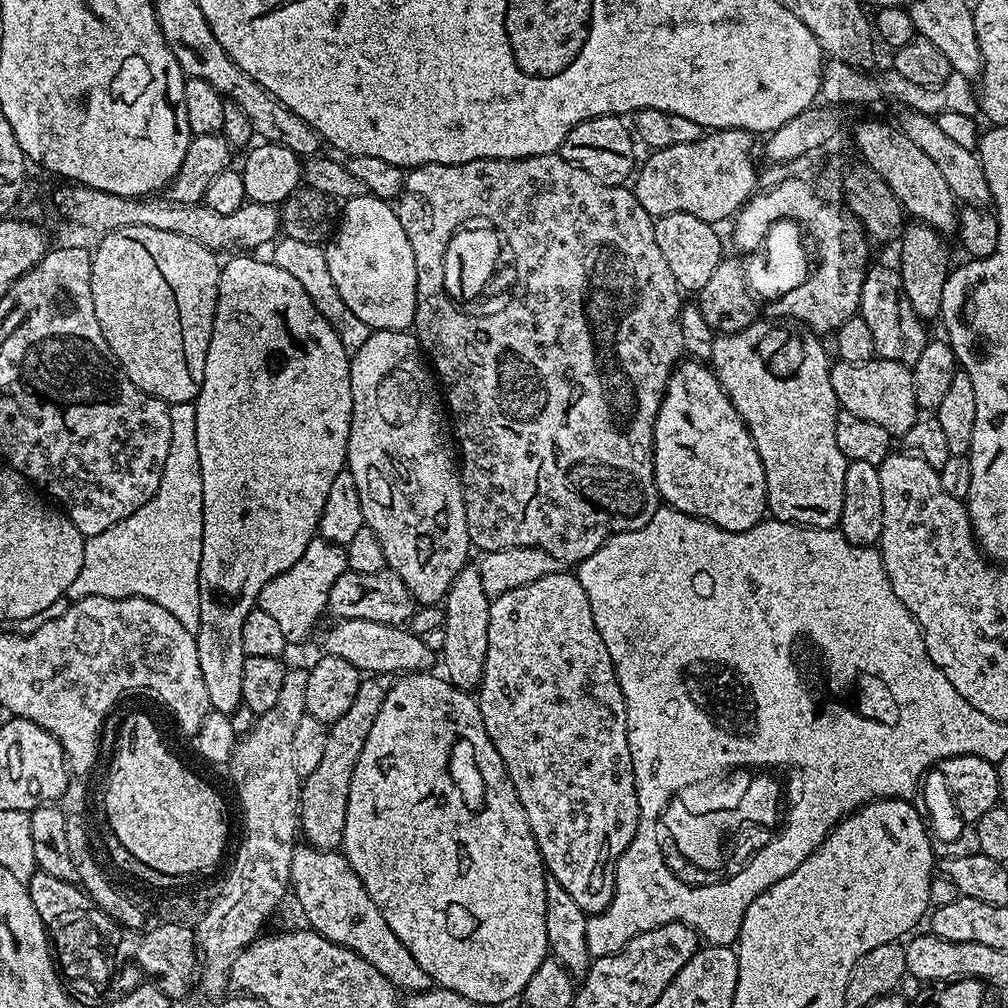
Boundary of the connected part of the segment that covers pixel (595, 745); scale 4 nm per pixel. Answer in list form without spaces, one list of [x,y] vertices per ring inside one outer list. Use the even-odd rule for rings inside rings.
[[[565,570],[546,574],[546,578],[538,578],[538,582],[530,582],[525,588],[510,590],[506,594],[495,597],[489,603],[490,626],[488,627],[488,649],[486,650],[486,666],[484,681],[478,689],[478,703],[482,722],[486,726],[486,734],[498,750],[504,763],[504,769],[512,780],[514,790],[526,810],[526,818],[530,822],[530,830],[536,839],[540,856],[544,860],[547,875],[553,876],[589,914],[606,910],[610,906],[610,898],[614,898],[616,885],[616,863],[621,854],[630,846],[640,821],[640,807],[636,793],[634,766],[630,758],[630,742],[626,726],[626,706],[620,683],[616,677],[616,667],[610,658],[610,650],[606,650],[606,642],[602,642],[602,634],[598,634],[598,626],[594,626],[594,614],[590,614],[590,602],[586,598],[586,590],[582,590],[580,581],[571,571]]]

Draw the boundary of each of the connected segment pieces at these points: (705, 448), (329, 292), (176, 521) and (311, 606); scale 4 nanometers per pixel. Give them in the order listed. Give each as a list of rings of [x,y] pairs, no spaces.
[[[688,358],[672,371],[654,438],[654,478],[667,507],[731,532],[745,532],[765,519],[768,495],[762,458],[758,458],[747,426],[707,363]]]
[[[289,236],[277,239],[274,244],[275,248],[275,264],[289,272],[294,278],[298,278],[298,282],[302,282],[302,286],[310,294],[317,310],[322,314],[322,318],[326,318],[330,322],[330,326],[334,326],[344,349],[349,354],[362,350],[362,345],[366,343],[370,330],[366,326],[366,322],[362,322],[362,318],[358,318],[358,314],[354,314],[354,310],[350,310],[346,306],[346,302],[342,302],[342,294],[338,294],[338,290],[332,285],[330,266],[326,266],[324,248],[310,242],[297,242],[295,238]]]
[[[195,403],[173,404],[170,414],[170,450],[166,453],[166,466],[158,482],[158,490],[134,514],[122,522],[102,530],[102,534],[89,536],[84,541],[82,570],[70,582],[66,593],[69,601],[101,596],[102,598],[146,598],[158,602],[162,610],[170,610],[186,630],[193,634],[200,625],[200,563],[202,562],[202,470],[198,462],[198,422]]]
[[[314,538],[310,546],[306,546],[306,554],[302,554],[302,558],[298,558],[298,562],[290,566],[290,570],[266,582],[266,586],[260,592],[258,606],[277,620],[288,645],[295,646],[307,638],[320,615],[325,615],[330,589],[346,571],[348,571],[348,559],[344,548],[328,540]]]

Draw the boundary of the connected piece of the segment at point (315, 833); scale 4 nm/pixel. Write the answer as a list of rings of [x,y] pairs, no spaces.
[[[368,674],[354,694],[354,702],[338,722],[328,728],[326,750],[314,774],[303,777],[300,785],[300,826],[309,845],[321,850],[336,850],[344,843],[346,830],[346,802],[350,798],[350,778],[354,778],[354,766],[358,766],[358,754],[366,746],[366,737],[370,735],[370,726],[382,710],[382,702],[392,688],[393,677],[388,674]]]

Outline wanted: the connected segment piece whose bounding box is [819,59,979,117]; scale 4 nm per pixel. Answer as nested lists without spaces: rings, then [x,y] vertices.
[[[829,59],[824,65],[819,97],[827,105],[868,104],[878,101],[885,92],[888,97],[906,104],[907,109],[927,116],[938,117],[940,113],[957,112],[975,117],[979,113],[979,99],[969,77],[951,71],[943,83],[932,88],[907,81],[893,68],[886,70],[884,78],[876,78],[873,73],[854,68],[841,60]]]

